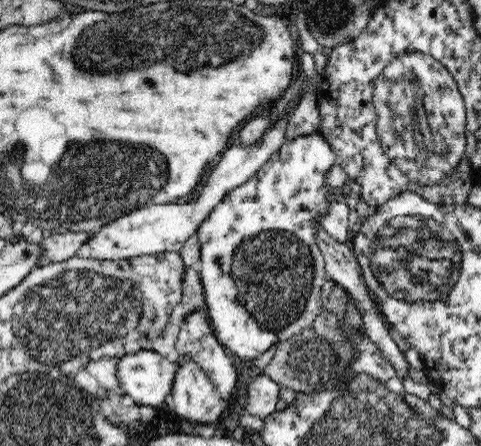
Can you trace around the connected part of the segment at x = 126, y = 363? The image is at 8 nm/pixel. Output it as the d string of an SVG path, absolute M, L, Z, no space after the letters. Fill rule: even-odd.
M152 349L141 350L118 358L115 375L121 389L125 391L124 395L129 395L137 403L151 405L151 407L159 409L162 405L168 404L177 368L178 363L169 361Z

